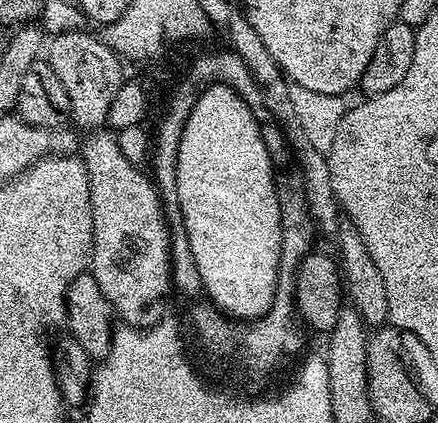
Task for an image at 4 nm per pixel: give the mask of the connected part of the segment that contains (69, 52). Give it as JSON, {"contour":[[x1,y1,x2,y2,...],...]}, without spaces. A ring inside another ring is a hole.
{"contour":[[87,30,52,35,45,48,45,59,69,94,70,123,87,132,104,128,89,133,87,141,81,144,81,159,87,168,91,191,91,277,101,286,101,294,110,302,112,313,118,319,120,316,124,325,150,328,164,319,167,295,173,292,171,238,163,218,159,189,152,177,121,154,118,135,104,127,113,98,125,83,124,61,102,38,90,36]]}

